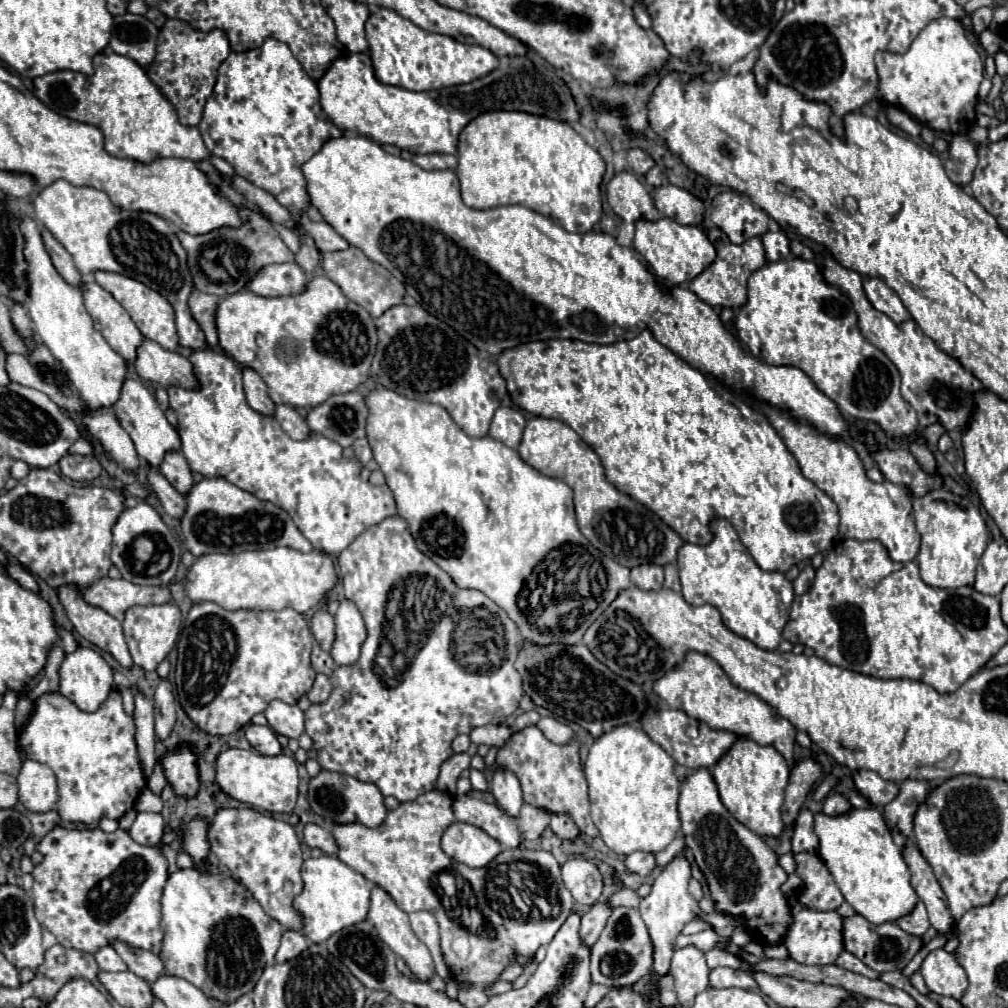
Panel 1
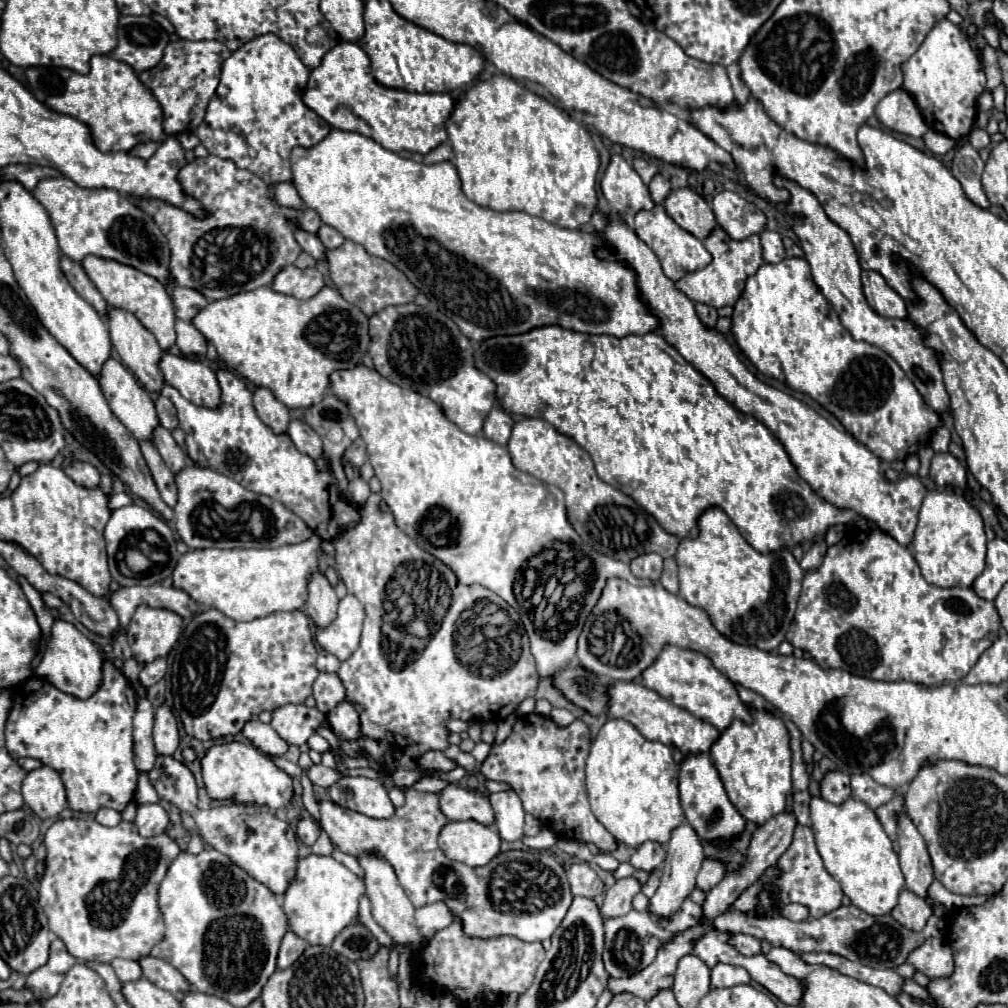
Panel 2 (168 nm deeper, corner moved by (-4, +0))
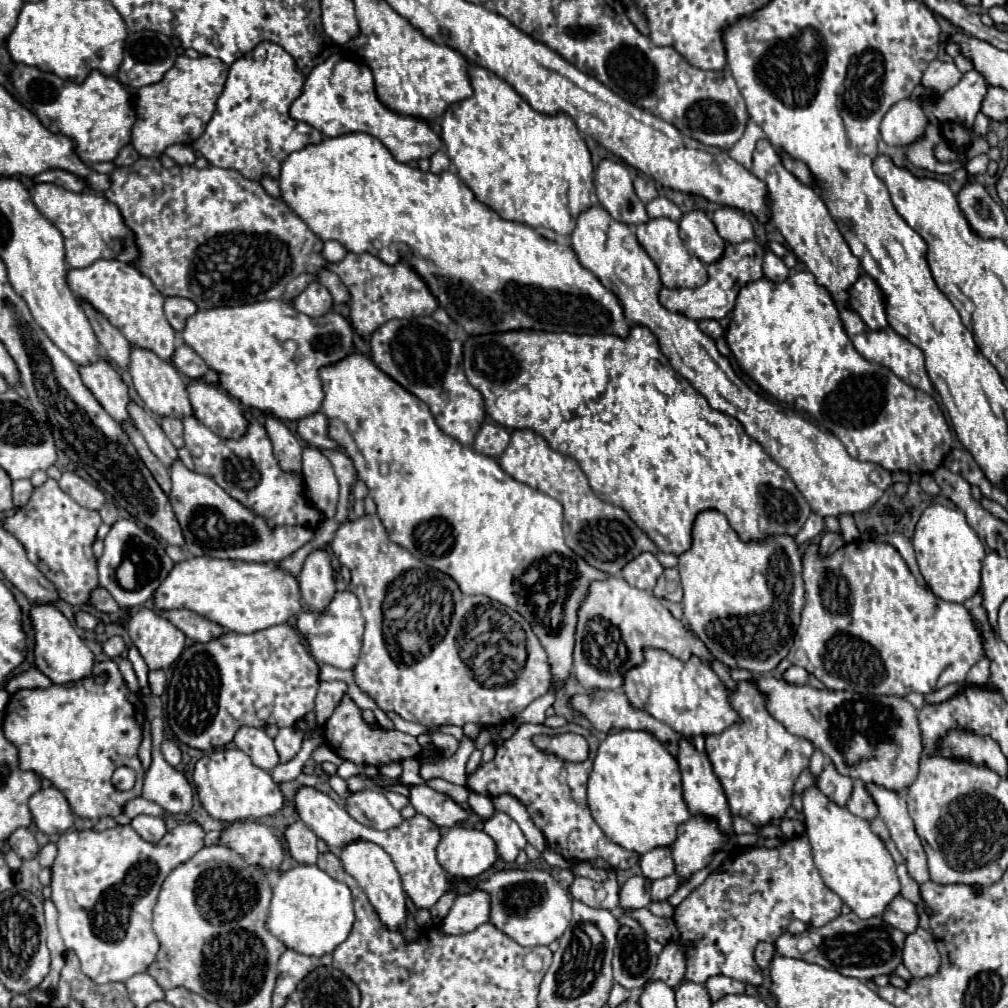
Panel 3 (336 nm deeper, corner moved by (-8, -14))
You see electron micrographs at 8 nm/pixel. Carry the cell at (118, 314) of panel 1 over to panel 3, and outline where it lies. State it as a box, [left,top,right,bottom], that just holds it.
[129,346,193,420]

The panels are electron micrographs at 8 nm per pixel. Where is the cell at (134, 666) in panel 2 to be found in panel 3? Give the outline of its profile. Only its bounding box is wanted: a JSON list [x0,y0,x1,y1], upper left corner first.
[161,610,225,644]

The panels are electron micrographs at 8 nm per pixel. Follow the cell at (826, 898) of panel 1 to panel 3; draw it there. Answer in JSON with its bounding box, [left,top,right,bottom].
[675,836,841,986]

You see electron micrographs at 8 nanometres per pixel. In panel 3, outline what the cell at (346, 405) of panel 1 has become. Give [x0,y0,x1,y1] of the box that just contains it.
[297,412,341,450]

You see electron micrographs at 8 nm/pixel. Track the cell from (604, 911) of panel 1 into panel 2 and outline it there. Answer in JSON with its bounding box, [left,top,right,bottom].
[601,878,641,920]

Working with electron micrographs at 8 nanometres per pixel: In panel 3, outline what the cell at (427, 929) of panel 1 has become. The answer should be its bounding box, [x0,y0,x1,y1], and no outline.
[441,890,491,934]

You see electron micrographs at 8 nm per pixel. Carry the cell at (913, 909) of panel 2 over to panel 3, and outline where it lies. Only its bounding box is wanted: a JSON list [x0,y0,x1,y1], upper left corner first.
[883,896,919,934]

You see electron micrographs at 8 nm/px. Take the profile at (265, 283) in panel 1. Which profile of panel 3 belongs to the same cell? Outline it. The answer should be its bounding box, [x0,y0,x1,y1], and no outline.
[291,280,333,318]

